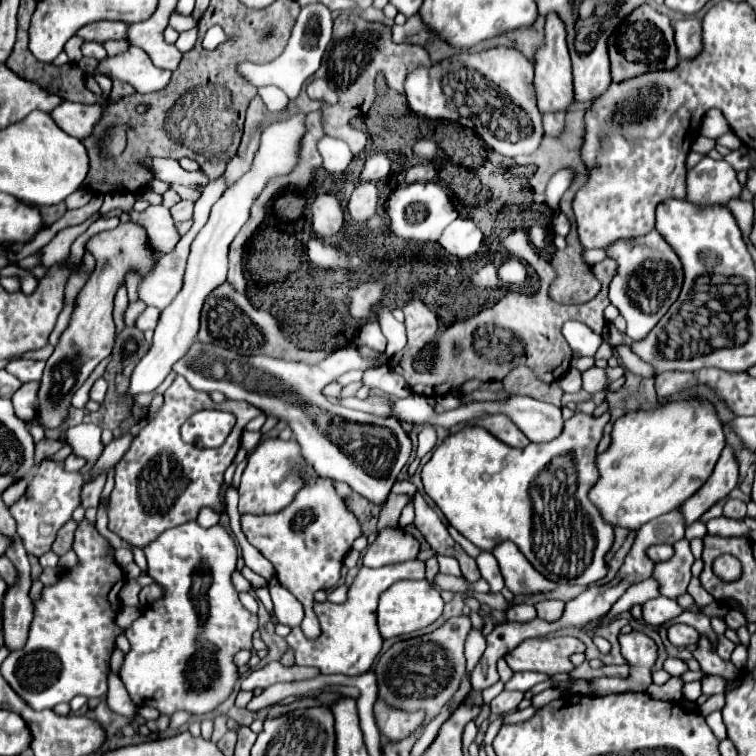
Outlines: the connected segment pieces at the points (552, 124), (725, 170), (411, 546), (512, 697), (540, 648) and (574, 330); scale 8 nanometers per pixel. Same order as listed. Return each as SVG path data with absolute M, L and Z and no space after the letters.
M555 111L555 113L543 113L543 129L547 135L555 137L563 131L563 121L565 121L565 111Z
M703 157L689 173L687 173L687 199L699 207L705 205L727 205L731 197L739 197L741 183L737 181L737 173L727 161L713 161L709 157Z
M383 529L377 539L369 545L363 565L365 567L385 567L415 559L419 553L419 543L405 529Z
M501 691L493 701L491 701L491 713L495 715L505 715L509 711L515 711L517 705L521 703L523 693L521 691Z
M541 637L525 639L511 653L507 663L513 671L537 671L545 675L571 673L575 665L569 657L577 651L585 651L585 645L575 637Z
M579 321L565 323L563 325L563 337L567 339L573 353L579 357L593 357L597 353L599 345L603 343L601 335L593 333L587 325L583 325Z

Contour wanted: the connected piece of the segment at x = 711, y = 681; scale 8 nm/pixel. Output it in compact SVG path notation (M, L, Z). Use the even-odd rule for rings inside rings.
M706 675L701 679L702 693L708 696L723 693L727 681L716 675Z

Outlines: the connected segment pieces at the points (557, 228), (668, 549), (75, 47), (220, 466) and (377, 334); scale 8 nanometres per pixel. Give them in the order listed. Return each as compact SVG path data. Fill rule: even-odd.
M559 213L555 219L553 219L553 233L555 235L567 235L569 233L569 219L563 215L563 213Z
M655 545L649 547L649 557L653 557L655 561L667 561L673 557L673 547L671 545Z
M71 37L69 41L65 44L65 53L69 55L69 61L79 61L81 59L81 46L83 44L83 39L81 37Z
M177 377L175 381L173 381L173 385L163 393L163 397L165 397L165 401L163 401L163 407L147 421L147 425L133 437L133 441L131 441L131 447L129 447L129 451L121 457L121 461L117 463L117 467L115 467L115 489L113 489L113 493L111 493L111 501L109 501L109 529L113 531L113 533L117 533L123 541L127 541L127 543L131 543L131 545L137 545L137 547L147 547L153 539L157 539L157 535L161 535L165 529L171 529L171 527L177 527L177 525L181 525L181 523L187 523L187 521L195 521L197 519L197 513L199 513L199 509L201 507L213 507L217 513L221 511L221 499L219 499L219 491L221 491L221 487L223 487L223 473L225 473L225 469L231 465L231 461L233 461L233 457L235 457L235 453L237 453L237 449L239 449L239 441L241 441L241 431L243 431L243 427L253 419L253 417L257 417L259 415L259 409L255 409L253 405L249 405L249 403L245 403L245 401L225 401L225 403L215 403L215 401L211 401L211 397L209 397L209 393L201 393L201 391L195 391L185 379L181 379L181 377ZM201 409L219 409L219 411L229 411L229 413L233 413L235 417L237 417L237 423L235 423L235 427L233 427L233 431L231 431L231 435L227 437L227 443L223 443L219 449L195 449L195 447L191 447L191 445L187 445L187 443L183 443L181 441L181 437L179 437L179 429L181 429L181 425L195 413L195 411L201 411Z
M367 321L367 323L359 329L359 333L357 333L357 343L359 343L359 345L365 345L365 347L377 351L377 353L383 353L387 341L385 341L385 337L383 337L383 333L381 333L379 323L377 323L377 321Z

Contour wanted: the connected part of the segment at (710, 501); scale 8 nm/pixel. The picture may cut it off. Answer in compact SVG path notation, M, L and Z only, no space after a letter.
M727 445L721 453L721 459L715 465L713 475L709 477L709 483L705 483L705 487L701 487L697 495L689 499L689 503L681 505L685 521L687 523L697 521L717 501L725 499L731 493L731 489L737 487L737 481L739 481L739 463L737 457L733 455L733 449Z

